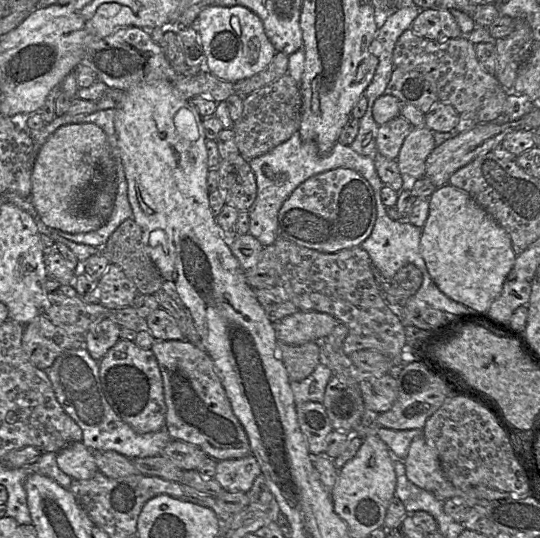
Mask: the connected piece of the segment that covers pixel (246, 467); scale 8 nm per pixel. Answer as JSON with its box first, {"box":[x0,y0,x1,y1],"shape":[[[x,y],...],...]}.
{"box":[214,454,261,493],"shape":[[[251,454],[243,458],[217,461],[214,478],[226,491],[247,493],[260,474],[261,467]]]}

